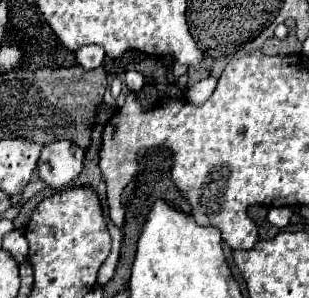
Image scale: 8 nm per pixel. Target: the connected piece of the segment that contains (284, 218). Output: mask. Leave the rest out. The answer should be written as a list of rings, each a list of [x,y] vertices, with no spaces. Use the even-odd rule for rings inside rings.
[[[289,207],[271,209],[271,211],[269,211],[269,223],[271,223],[273,227],[279,227],[279,229],[283,229],[283,227],[287,227],[287,225],[289,225],[291,213],[293,213],[293,211],[291,211]]]

